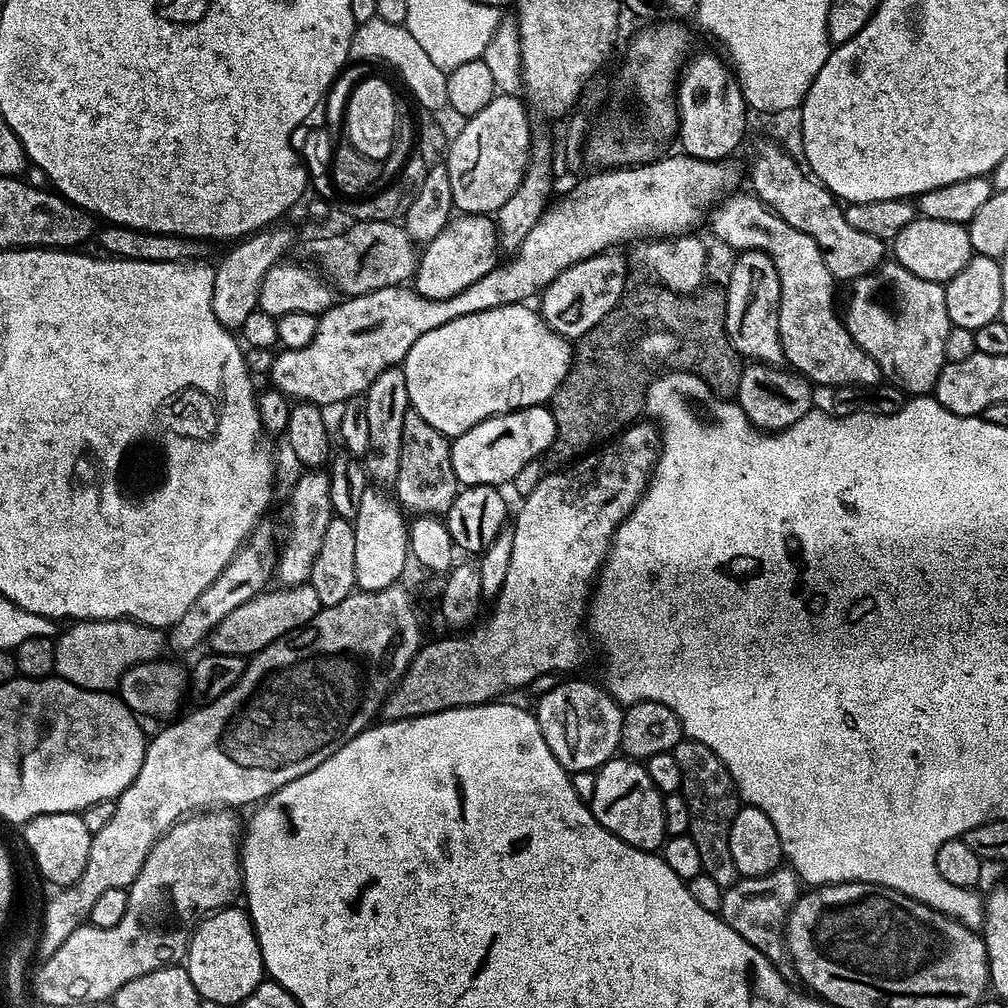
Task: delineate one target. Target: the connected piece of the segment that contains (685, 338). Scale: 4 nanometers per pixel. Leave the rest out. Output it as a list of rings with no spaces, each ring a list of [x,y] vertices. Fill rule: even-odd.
[[[652,282],[647,283],[641,288],[629,287],[614,310],[610,310],[610,314],[606,314],[598,326],[575,341],[575,359],[550,401],[556,423],[556,437],[548,447],[546,460],[552,466],[567,466],[589,450],[621,435],[639,417],[636,415],[645,411],[644,397],[648,394],[648,386],[657,370],[687,370],[721,401],[728,402],[735,397],[742,371],[742,357],[734,350],[726,334],[724,292],[700,290],[695,294],[681,294]]]

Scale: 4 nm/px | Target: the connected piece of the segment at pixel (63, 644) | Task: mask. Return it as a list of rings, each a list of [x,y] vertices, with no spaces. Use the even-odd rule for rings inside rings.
[[[132,620],[77,621],[59,633],[55,641],[55,673],[86,689],[109,691],[119,685],[119,680],[136,664],[157,659],[167,647],[165,631]]]

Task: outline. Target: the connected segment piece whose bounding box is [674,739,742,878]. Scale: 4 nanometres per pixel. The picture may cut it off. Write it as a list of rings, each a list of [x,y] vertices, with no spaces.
[[[685,739],[683,743],[674,748],[674,755],[682,770],[682,795],[689,810],[686,832],[698,846],[698,854],[702,854],[704,872],[710,876],[725,878],[724,876],[733,875],[734,872],[728,835],[736,812],[742,807],[742,801],[733,785],[732,775],[709,748],[689,739]]]

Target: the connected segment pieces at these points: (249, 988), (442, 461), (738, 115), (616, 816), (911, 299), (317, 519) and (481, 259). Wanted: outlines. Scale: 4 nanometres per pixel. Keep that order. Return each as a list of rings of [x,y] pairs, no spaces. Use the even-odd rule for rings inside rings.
[[[236,907],[221,908],[219,912],[203,917],[189,939],[186,967],[201,1001],[239,1006],[266,979],[252,920],[243,907]]]
[[[410,410],[406,414],[402,426],[402,454],[398,458],[398,478],[394,485],[395,499],[405,513],[447,513],[458,491],[456,475],[450,462],[451,453],[449,437],[434,430],[434,426],[427,424],[416,412]]]
[[[708,53],[696,55],[685,63],[677,81],[677,137],[681,151],[702,161],[716,161],[731,157],[746,130],[748,107],[741,93],[739,81],[729,65]]]
[[[631,758],[607,760],[596,772],[596,785],[590,807],[596,823],[603,826],[611,836],[618,837],[622,843],[643,852],[663,849],[669,835],[664,796],[643,763]]]
[[[885,262],[870,276],[863,276],[851,281],[848,292],[848,309],[843,309],[842,319],[850,338],[858,342],[858,346],[874,362],[878,362],[881,373],[895,387],[908,394],[928,394],[935,389],[938,374],[945,366],[944,339],[953,328],[946,314],[946,294],[944,284],[935,284],[926,278],[918,278],[918,274],[910,274],[895,262]]]
[[[304,470],[301,473],[288,496],[288,509],[284,512],[284,540],[282,536],[278,563],[274,568],[275,579],[284,586],[309,583],[322,550],[322,538],[326,538],[326,526],[330,526],[334,518],[329,473],[324,473],[324,470]]]
[[[457,215],[423,245],[422,251],[419,253],[419,264],[416,267],[414,290],[420,296],[425,296],[431,300],[450,298],[454,294],[466,290],[466,286],[474,286],[474,282],[478,282],[478,278],[490,274],[490,270],[498,263],[496,252],[498,253],[498,233],[495,223],[487,215]]]

